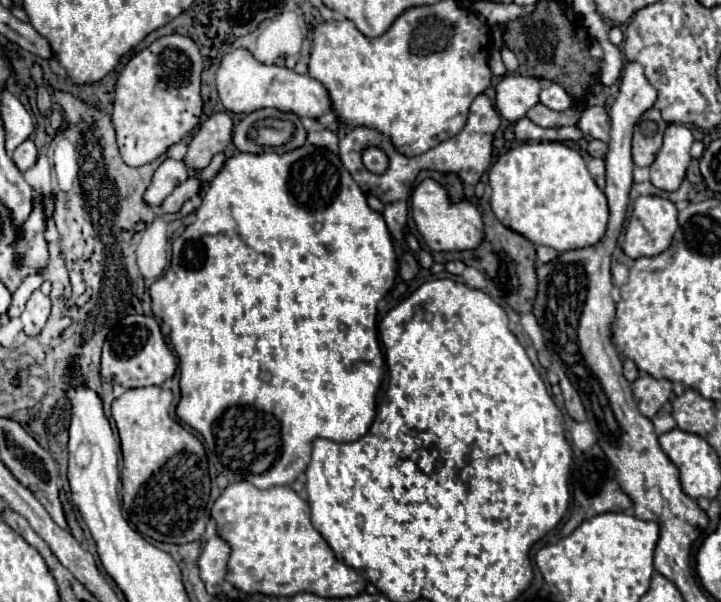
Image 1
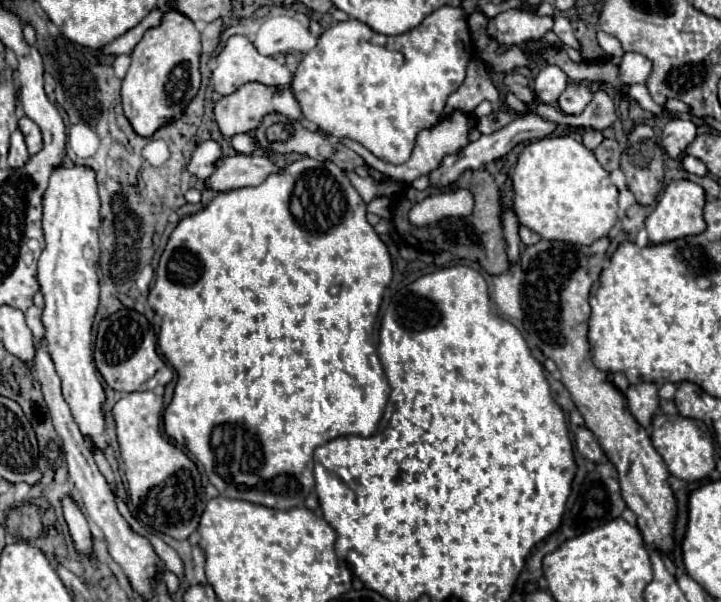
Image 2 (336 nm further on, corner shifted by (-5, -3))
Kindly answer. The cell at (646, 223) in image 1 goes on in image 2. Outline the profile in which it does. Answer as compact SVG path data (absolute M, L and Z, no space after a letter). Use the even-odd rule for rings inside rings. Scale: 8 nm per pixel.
M681 179L681 181L671 181L663 195L659 197L653 213L647 217L645 227L649 233L651 243L663 243L663 241L673 241L679 237L687 235L697 235L705 231L705 219L703 219L703 207L705 207L705 191L701 185Z

